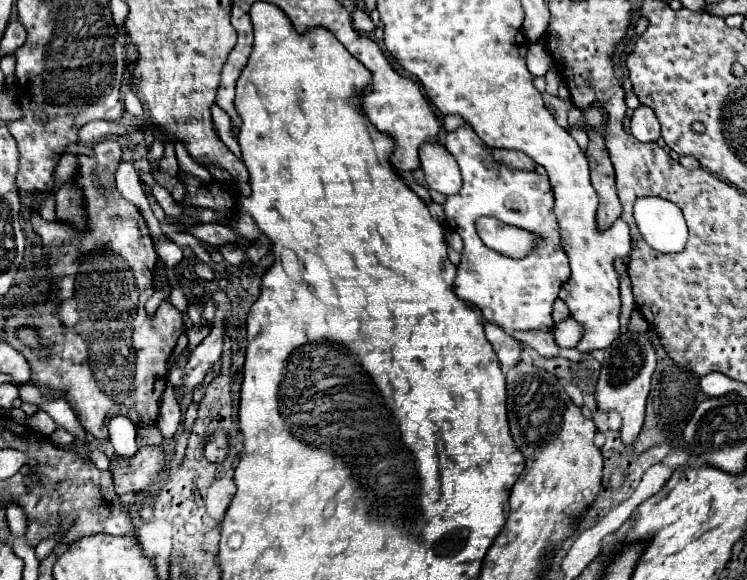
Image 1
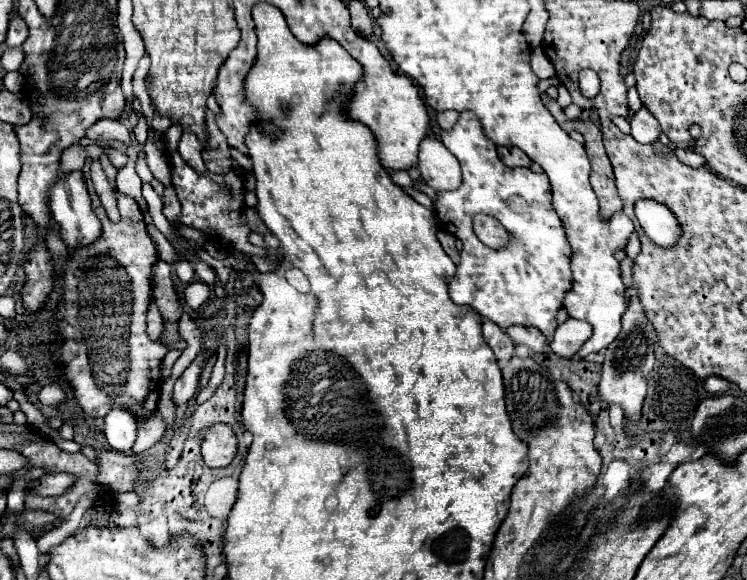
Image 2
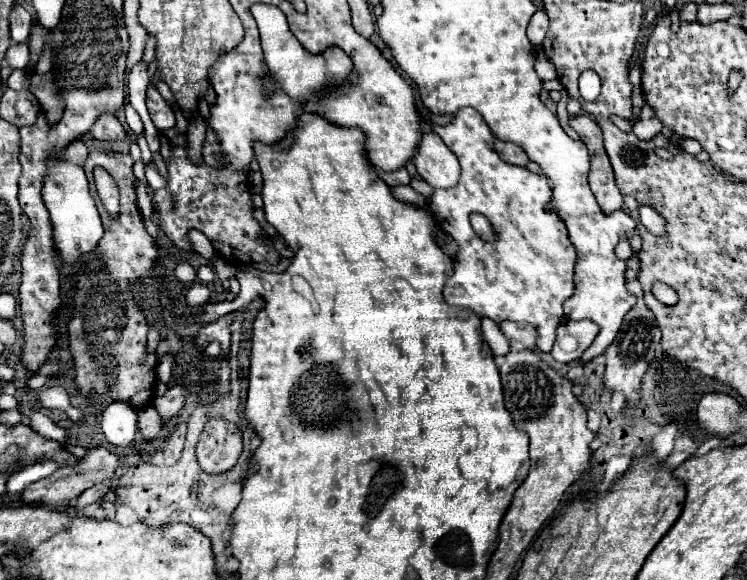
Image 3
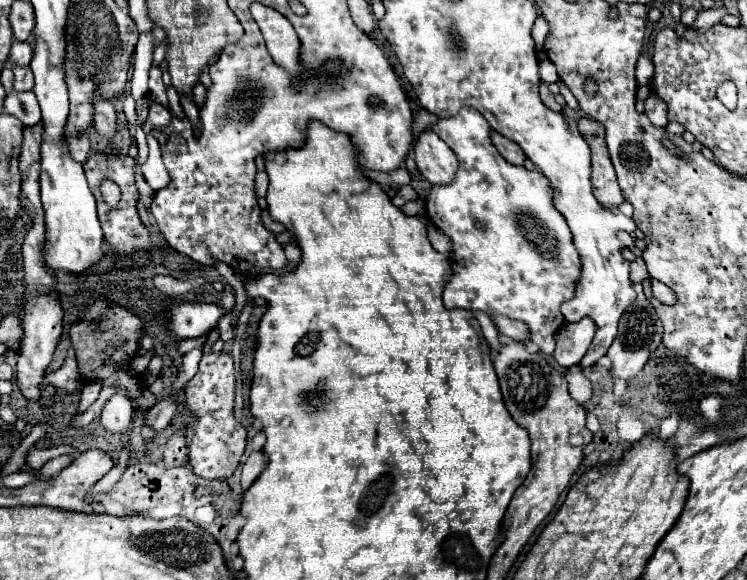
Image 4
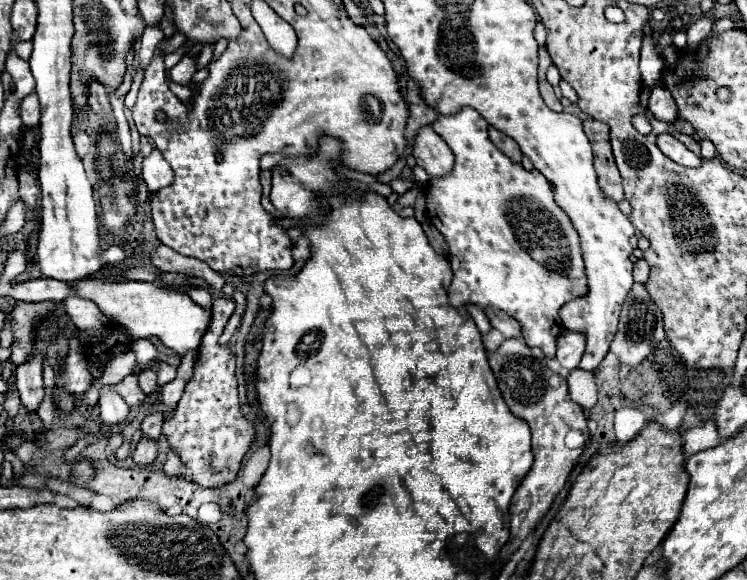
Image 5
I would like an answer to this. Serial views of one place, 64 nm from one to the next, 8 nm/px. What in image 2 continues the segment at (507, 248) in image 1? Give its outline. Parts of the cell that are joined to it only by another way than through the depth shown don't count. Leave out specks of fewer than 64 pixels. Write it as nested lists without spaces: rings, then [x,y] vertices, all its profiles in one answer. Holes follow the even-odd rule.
[[[486,214],[474,216],[474,232],[480,238],[480,242],[484,242],[494,250],[504,248],[512,240],[512,234],[500,222],[496,222],[496,218],[490,218]]]

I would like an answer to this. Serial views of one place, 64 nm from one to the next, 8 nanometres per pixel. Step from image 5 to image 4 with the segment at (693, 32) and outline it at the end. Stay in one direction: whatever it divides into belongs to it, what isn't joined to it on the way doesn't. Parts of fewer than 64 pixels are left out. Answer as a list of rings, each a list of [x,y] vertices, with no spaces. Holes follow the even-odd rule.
[[[702,8],[698,12],[698,18],[696,18],[692,28],[700,28],[704,32],[704,28],[710,28],[712,24],[718,24],[726,14],[728,14],[726,8]]]

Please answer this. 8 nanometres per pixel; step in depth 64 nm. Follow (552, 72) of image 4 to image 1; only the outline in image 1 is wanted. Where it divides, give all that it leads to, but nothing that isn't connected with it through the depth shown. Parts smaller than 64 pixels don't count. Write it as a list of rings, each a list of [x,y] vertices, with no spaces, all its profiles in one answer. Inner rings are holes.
[[[530,44],[530,46],[528,46],[526,64],[528,64],[528,70],[530,70],[534,76],[544,76],[544,74],[550,70],[548,54],[546,54],[546,50],[544,50],[540,44]]]

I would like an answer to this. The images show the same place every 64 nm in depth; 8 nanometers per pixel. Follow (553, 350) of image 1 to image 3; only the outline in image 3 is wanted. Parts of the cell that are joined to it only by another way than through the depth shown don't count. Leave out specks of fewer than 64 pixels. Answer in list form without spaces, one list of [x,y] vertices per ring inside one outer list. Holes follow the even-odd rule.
[[[502,322],[500,324],[502,332],[514,340],[514,342],[520,342],[524,348],[528,350],[536,350],[536,342],[538,342],[538,332],[534,326],[530,324],[516,324],[516,322]]]

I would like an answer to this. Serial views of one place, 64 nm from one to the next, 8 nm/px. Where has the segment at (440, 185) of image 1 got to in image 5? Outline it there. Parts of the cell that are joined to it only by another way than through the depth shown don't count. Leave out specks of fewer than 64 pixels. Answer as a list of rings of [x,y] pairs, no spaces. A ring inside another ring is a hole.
[[[424,126],[416,134],[416,142],[412,148],[416,164],[422,166],[430,178],[440,178],[454,168],[454,154],[448,144],[432,130],[432,126]]]

